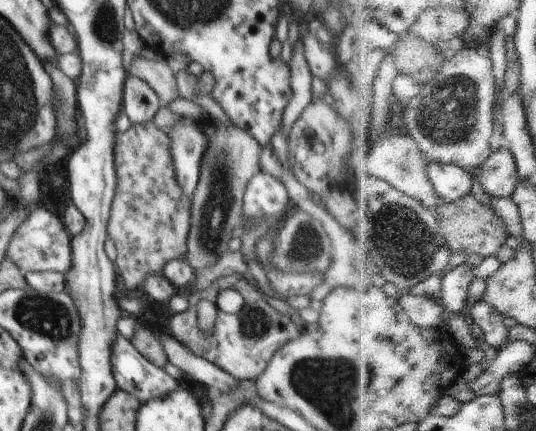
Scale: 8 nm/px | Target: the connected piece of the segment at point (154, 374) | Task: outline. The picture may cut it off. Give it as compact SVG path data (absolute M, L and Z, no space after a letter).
M117 333L112 347L112 373L118 389L131 393L141 403L167 396L182 383L150 363L130 340Z

